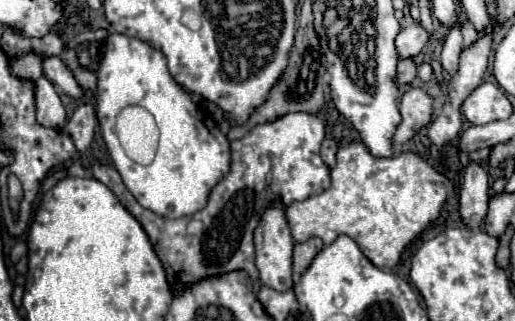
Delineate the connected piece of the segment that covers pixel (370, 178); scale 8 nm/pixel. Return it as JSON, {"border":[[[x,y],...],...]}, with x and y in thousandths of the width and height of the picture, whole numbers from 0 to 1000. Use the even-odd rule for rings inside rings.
{"border":[[[683,445],[676,458],[656,464],[652,520],[641,533],[645,576],[637,595],[621,607],[606,607],[590,626],[571,626],[555,651],[559,701],[567,713],[571,751],[594,751],[598,738],[621,738],[633,763],[641,763],[656,732],[680,732],[703,788],[738,838],[761,838],[773,826],[784,776],[816,732],[827,707],[835,707],[858,664],[862,632],[882,607],[882,570],[862,539],[847,533],[827,495],[800,470],[781,470],[761,489],[730,489],[722,483],[707,445]]]}

